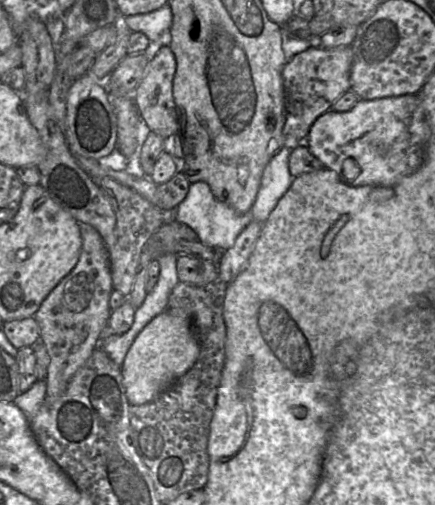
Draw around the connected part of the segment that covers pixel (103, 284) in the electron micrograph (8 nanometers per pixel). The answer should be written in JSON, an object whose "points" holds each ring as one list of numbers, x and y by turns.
{"points":[[80,223,82,249,79,260,44,299,34,315,40,329,40,340,49,355,44,402,54,402,63,394,74,374,85,364,107,332,111,314,109,299,112,275,107,246,97,229]]}

